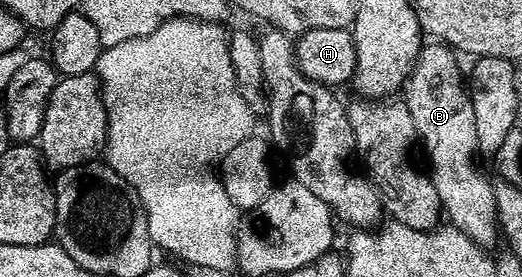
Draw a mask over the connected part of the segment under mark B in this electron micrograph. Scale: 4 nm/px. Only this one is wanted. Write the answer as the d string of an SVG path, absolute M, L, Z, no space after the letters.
M424 44L411 74L407 76L401 97L413 115L418 144L423 144L427 152L427 161L431 164L429 176L433 187L437 187L437 199L446 220L483 249L490 250L491 244L501 237L495 185L475 166L479 147L477 126L473 119L471 95L465 84L465 73L459 70L458 59L456 50L450 45Z

